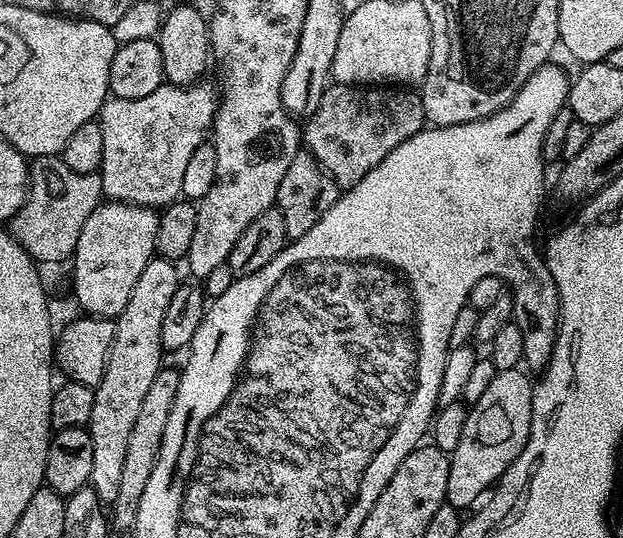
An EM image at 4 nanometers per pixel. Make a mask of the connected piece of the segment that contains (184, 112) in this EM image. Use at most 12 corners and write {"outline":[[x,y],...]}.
{"outline":[[162,85],[99,112],[110,200],[181,195],[218,92]]}

